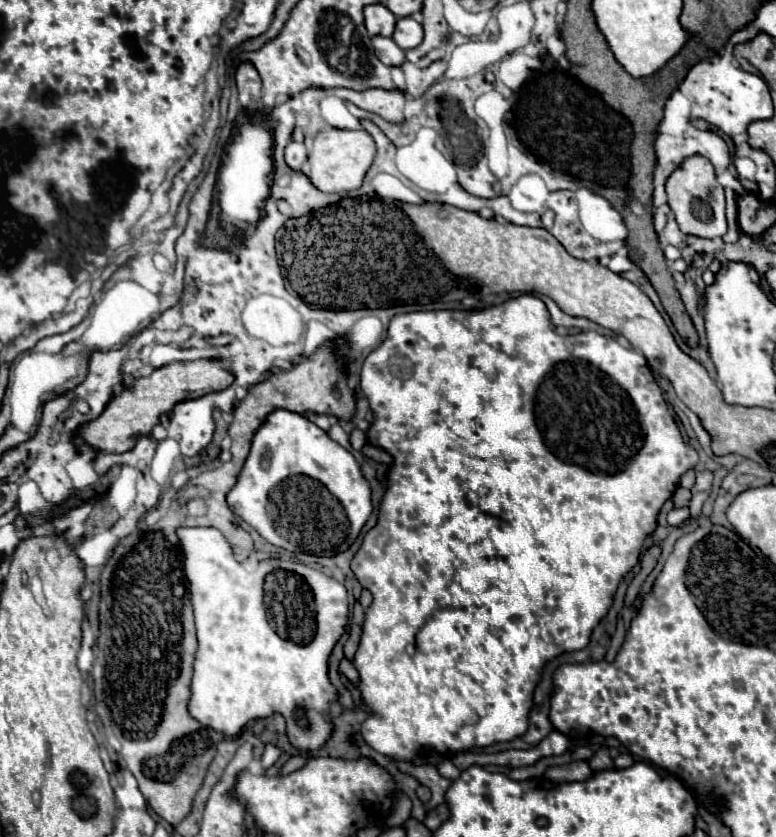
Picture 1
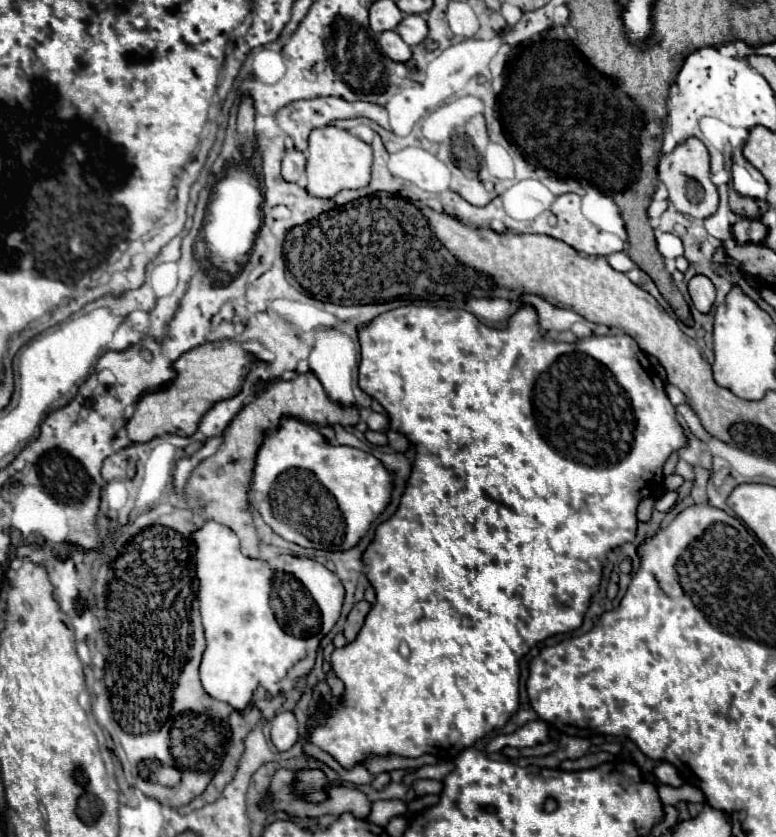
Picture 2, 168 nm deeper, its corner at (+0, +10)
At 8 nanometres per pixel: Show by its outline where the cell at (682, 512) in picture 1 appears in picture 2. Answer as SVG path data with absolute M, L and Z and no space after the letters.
M665 491L664 494L656 499L655 509L661 512L669 511L677 502L678 494L675 491Z

